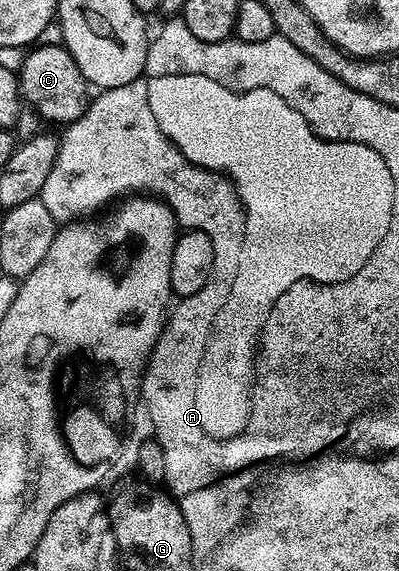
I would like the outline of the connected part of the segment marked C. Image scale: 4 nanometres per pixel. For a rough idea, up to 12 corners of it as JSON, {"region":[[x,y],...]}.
{"region":[[35,44],[16,72],[43,122],[85,113],[88,83],[65,45]]}

